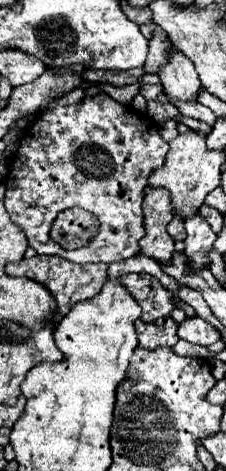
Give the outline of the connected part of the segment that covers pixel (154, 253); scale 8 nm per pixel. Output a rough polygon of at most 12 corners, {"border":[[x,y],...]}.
{"border":[[146,188],[142,254],[168,264],[174,238],[174,216],[166,188]]}

